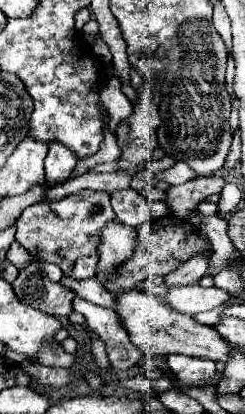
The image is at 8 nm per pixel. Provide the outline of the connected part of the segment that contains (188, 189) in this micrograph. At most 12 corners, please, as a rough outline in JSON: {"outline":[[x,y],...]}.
{"outline":[[199,176],[169,186],[165,204],[187,220],[199,202],[219,194],[221,176]]}

